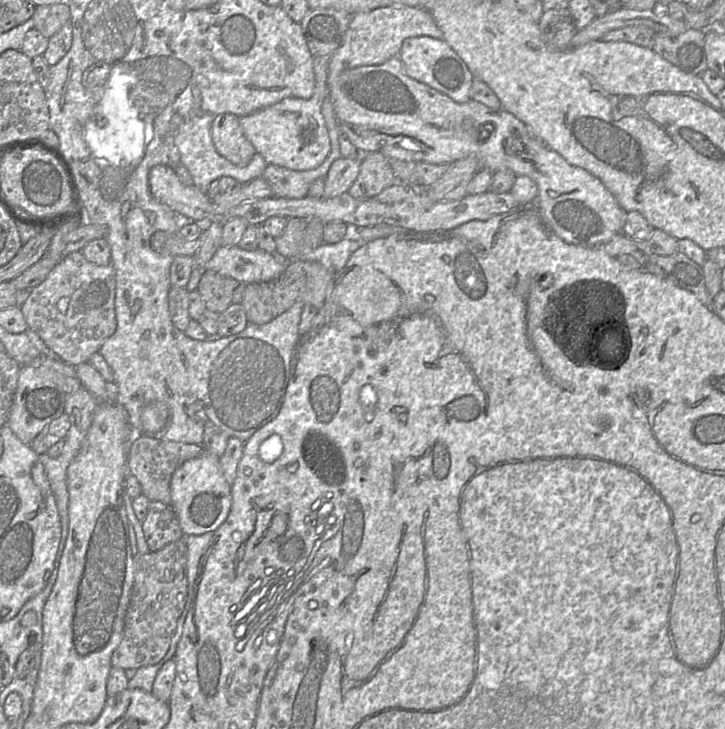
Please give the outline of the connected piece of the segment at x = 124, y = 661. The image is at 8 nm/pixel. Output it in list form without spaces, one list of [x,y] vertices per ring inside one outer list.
[[[182,539],[157,551],[133,556],[135,573],[123,636],[111,664],[124,670],[157,664],[167,653],[177,621],[187,600],[187,546]]]

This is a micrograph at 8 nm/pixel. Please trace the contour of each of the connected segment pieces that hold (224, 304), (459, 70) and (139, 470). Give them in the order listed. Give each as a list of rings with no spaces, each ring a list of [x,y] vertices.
[[[206,270],[201,275],[197,290],[206,308],[221,314],[233,303],[233,292],[239,284],[241,283],[235,279]]]
[[[415,36],[406,38],[399,52],[404,72],[407,76],[444,93],[457,103],[470,99],[473,75],[464,61],[442,38]]]
[[[138,434],[130,443],[127,468],[129,473],[138,480],[142,490],[141,494],[148,500],[171,504],[170,481],[172,474],[181,464],[197,457],[202,451],[201,445],[169,441],[160,436]]]

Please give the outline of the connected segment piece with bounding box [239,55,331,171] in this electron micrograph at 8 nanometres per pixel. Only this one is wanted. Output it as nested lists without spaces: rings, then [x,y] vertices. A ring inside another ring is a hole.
[[[326,55],[313,58],[315,89],[310,99],[284,98],[272,106],[239,117],[244,135],[268,165],[306,171],[320,166],[328,157],[331,144],[321,106],[328,96],[327,76],[330,57]]]

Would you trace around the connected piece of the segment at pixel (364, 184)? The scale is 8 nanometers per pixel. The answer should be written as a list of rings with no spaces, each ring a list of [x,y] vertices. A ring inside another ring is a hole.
[[[380,152],[360,154],[359,174],[347,191],[357,199],[368,199],[396,183],[389,159]]]

